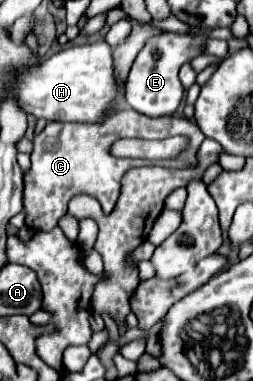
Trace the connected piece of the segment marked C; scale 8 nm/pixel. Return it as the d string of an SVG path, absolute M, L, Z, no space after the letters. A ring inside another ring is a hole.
M119 110L109 116L101 124L75 124L75 122L49 122L35 138L33 138L33 152L31 152L31 166L23 174L23 212L25 212L25 226L49 232L57 226L59 218L67 214L67 202L75 194L93 194L105 214L111 214L115 208L119 194L121 194L121 176L135 166L167 166L167 168L185 168L193 166L195 154L205 140L203 132L195 122L187 118L175 116L161 116L149 118L135 110ZM169 136L185 136L189 140L187 148L169 160L131 160L131 158L115 158L109 154L109 146L117 138L147 138L147 140L163 140Z

